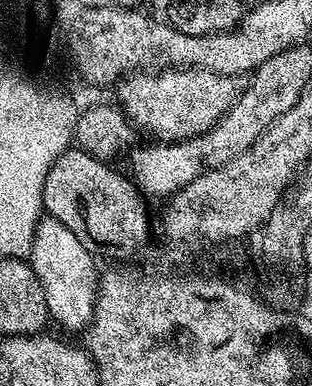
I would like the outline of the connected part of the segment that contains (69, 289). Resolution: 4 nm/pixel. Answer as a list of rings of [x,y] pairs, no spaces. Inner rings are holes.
[[[50,216],[39,219],[29,261],[37,280],[41,280],[47,312],[52,323],[57,322],[67,330],[79,330],[79,332],[86,331],[90,326],[92,318],[95,317],[95,302],[99,299],[101,281],[101,270],[95,267],[94,257],[96,258],[96,255],[93,251],[85,248],[85,244],[81,244],[81,240],[77,240],[77,236],[73,236],[73,232],[69,232],[69,228],[65,228],[65,224],[61,224],[61,220]]]

